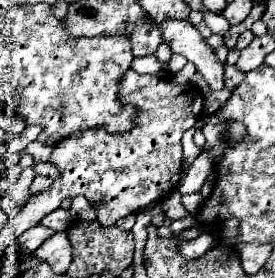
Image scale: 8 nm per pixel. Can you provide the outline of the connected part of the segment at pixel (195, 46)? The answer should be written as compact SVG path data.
M145 17L145 21L163 31L163 43L170 45L173 53L180 53L189 59L213 91L223 89L223 65L215 59L211 47L189 21L167 19L163 23L155 23L151 17Z

